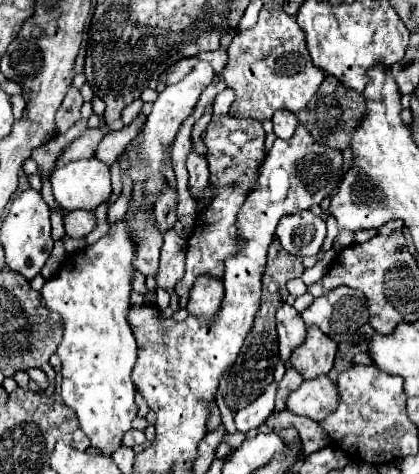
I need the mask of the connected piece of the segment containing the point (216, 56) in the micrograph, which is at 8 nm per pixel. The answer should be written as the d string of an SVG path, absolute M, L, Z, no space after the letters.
M221 46L215 51L200 52L197 57L211 63L216 74L219 74L227 63L227 47Z

